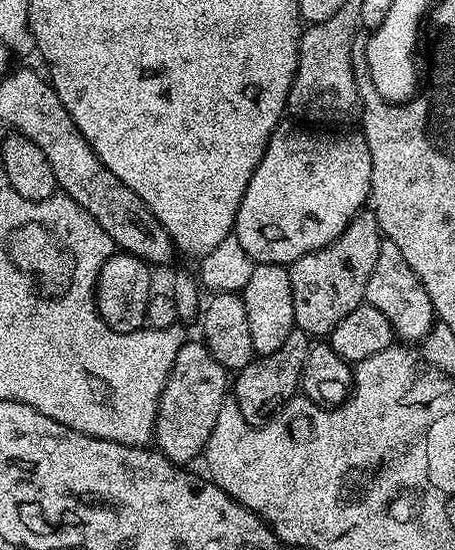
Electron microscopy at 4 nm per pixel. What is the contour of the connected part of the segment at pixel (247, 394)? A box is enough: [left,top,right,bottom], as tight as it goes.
[232,327,312,425]

